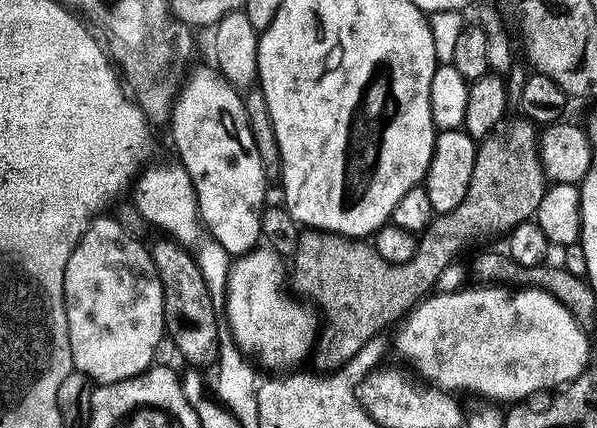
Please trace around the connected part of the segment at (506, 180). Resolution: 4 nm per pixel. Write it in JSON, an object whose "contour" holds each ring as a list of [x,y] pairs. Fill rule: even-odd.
{"contour":[[[525,118],[517,119],[518,120],[514,121],[511,119],[505,127],[487,136],[485,140],[478,144],[476,166],[472,166],[472,182],[468,182],[468,194],[464,194],[464,202],[460,202],[460,206],[456,206],[456,210],[435,215],[432,223],[429,224],[429,226],[427,226],[418,236],[416,254],[412,254],[412,258],[408,258],[408,262],[400,262],[399,264],[396,262],[382,262],[380,254],[376,254],[373,243],[367,242],[362,238],[341,236],[335,232],[325,232],[319,228],[305,229],[305,231],[299,235],[298,245],[296,246],[296,250],[294,251],[294,255],[292,257],[292,263],[294,263],[294,268],[292,264],[292,288],[299,297],[305,298],[309,301],[309,303],[320,313],[320,331],[318,333],[318,339],[312,349],[312,361],[314,360],[315,364],[313,367],[317,369],[319,373],[325,374],[333,372],[334,369],[347,364],[348,361],[356,354],[356,350],[360,350],[360,346],[364,346],[364,342],[368,342],[376,335],[385,333],[387,331],[385,328],[388,327],[393,320],[395,320],[395,322],[399,321],[402,317],[405,317],[406,313],[409,312],[419,300],[431,295],[431,293],[435,291],[437,278],[439,278],[440,274],[443,273],[444,268],[450,263],[457,261],[459,257],[462,256],[460,255],[461,252],[464,251],[465,248],[473,242],[473,240],[478,240],[481,236],[498,236],[501,232],[502,235],[509,234],[509,232],[511,232],[517,224],[522,224],[525,220],[534,220],[535,217],[537,217],[538,207],[540,206],[540,198],[544,198],[544,194],[546,193],[546,189],[548,187],[548,181],[546,179],[546,175],[544,174],[544,170],[542,169],[542,163],[538,161],[539,129],[536,127],[533,120],[527,120]]]}

